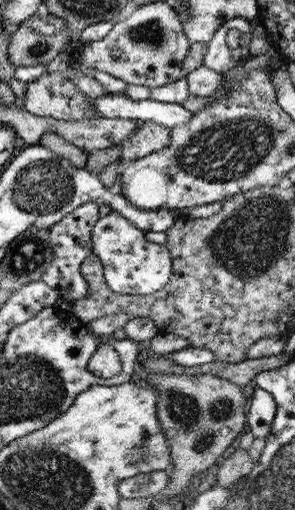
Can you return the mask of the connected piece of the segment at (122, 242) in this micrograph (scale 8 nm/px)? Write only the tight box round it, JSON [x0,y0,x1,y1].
[92,211,172,295]

